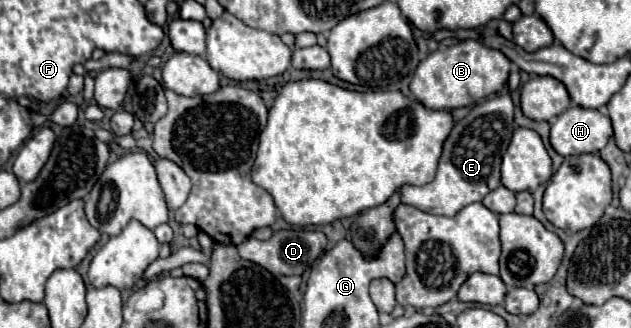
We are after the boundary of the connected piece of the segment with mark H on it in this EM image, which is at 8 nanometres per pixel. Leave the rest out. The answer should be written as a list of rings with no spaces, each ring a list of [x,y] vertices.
[[[571,106],[563,114],[559,114],[557,120],[551,124],[549,140],[557,154],[573,156],[583,152],[599,152],[609,142],[611,136],[613,136],[613,130],[611,130],[609,116],[603,116],[599,110],[585,110],[581,106]]]

